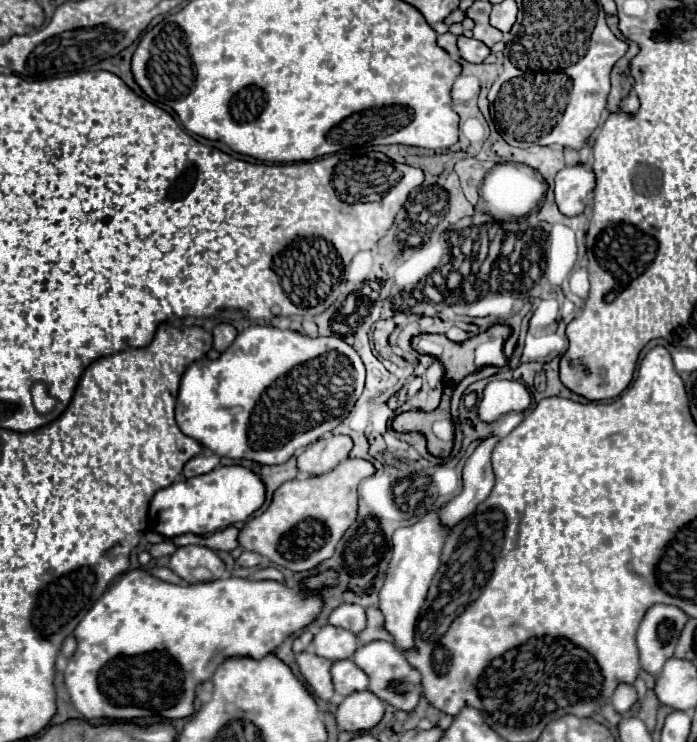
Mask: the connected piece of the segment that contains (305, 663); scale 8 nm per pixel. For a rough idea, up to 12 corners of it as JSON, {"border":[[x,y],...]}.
{"border":[[307,650],[297,654],[305,682],[321,700],[333,696],[333,662]]}

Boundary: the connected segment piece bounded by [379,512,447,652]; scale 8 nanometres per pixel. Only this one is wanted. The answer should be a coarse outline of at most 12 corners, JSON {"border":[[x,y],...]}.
{"border":[[439,514],[393,534],[379,610],[395,646],[415,646],[415,622],[439,568]]}

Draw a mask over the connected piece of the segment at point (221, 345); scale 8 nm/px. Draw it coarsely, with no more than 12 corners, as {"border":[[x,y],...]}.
{"border":[[231,324],[213,328],[213,346],[225,352],[237,338]]}

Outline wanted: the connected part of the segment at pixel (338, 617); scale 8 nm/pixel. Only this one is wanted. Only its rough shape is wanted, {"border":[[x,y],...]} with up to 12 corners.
{"border":[[341,604],[329,624],[359,634],[365,628],[365,608]]}

